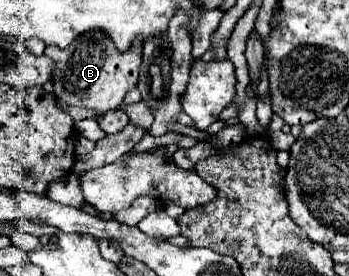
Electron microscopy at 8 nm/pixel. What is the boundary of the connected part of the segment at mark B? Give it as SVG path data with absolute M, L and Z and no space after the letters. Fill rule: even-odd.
M90 30L80 34L68 48L46 46L46 54L52 56L58 66L54 74L54 92L58 104L80 104L82 108L106 114L108 110L116 110L124 102L124 96L138 82L138 68L142 64L142 40L136 38L126 52L118 52L106 32Z

